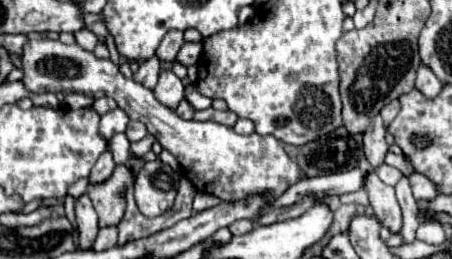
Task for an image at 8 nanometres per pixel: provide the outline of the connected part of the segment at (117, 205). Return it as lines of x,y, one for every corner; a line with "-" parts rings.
117,165
109,181
91,185
93,205
99,215
99,227
117,225
125,213
127,199
123,193
133,185
133,171
129,165

